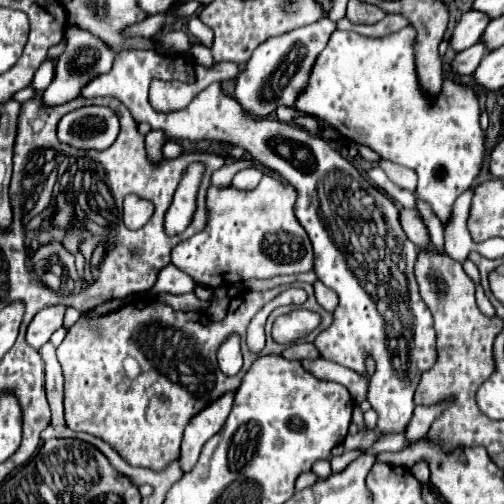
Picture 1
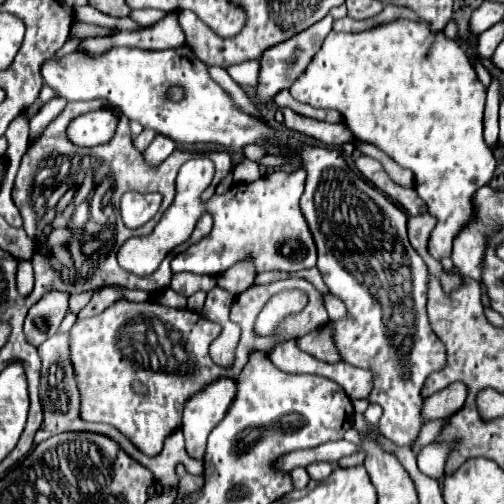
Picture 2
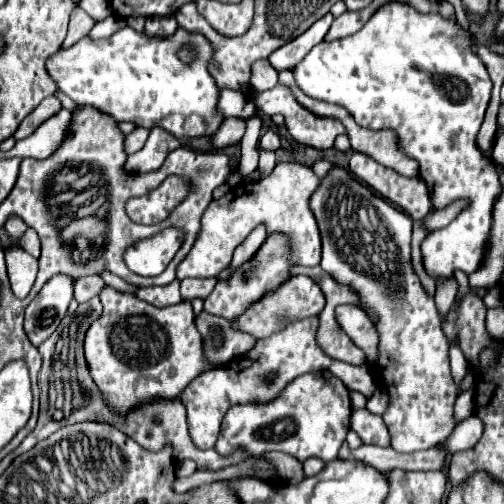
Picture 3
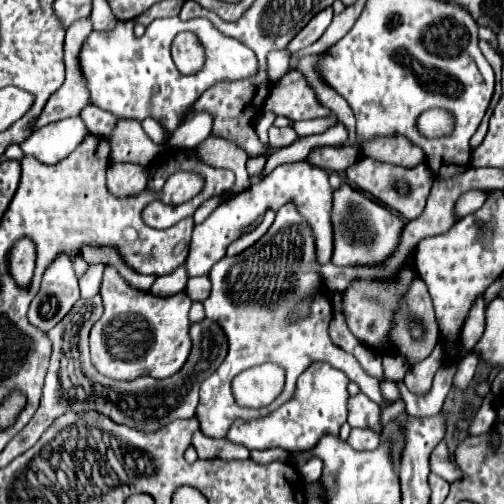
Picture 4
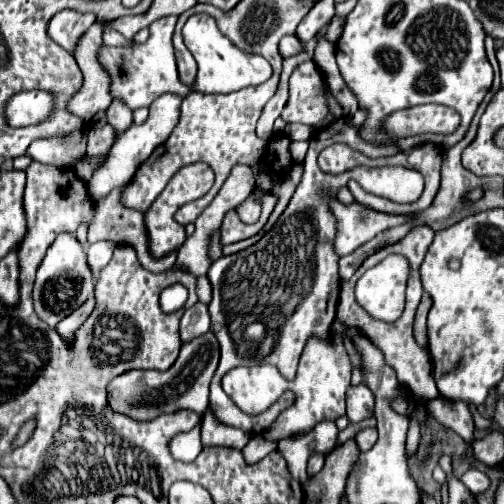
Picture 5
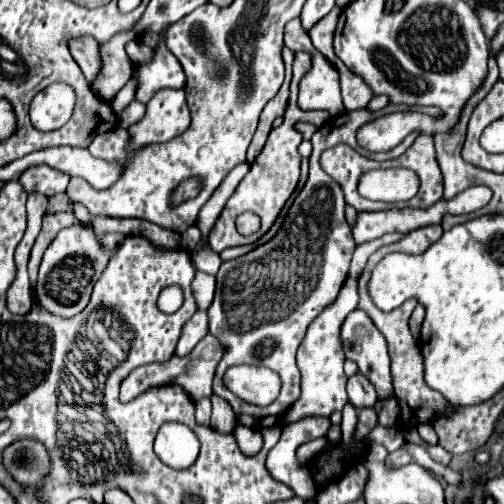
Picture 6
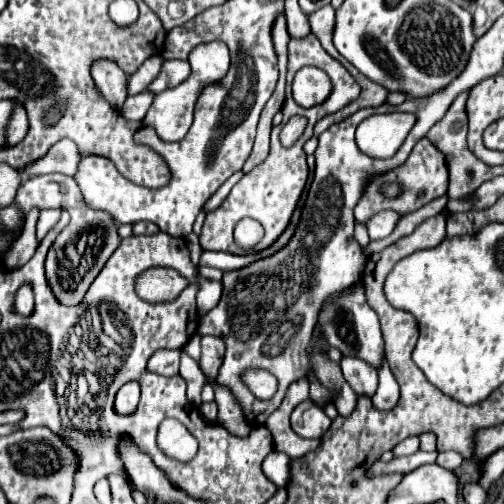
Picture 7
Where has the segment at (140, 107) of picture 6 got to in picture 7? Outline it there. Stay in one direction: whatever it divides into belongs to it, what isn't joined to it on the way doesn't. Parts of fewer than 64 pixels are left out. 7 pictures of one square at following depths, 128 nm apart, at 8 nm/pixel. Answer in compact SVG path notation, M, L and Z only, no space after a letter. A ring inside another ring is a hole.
M142 92L142 94L136 94L136 96L128 96L128 100L124 102L122 106L122 116L128 118L128 120L142 120L148 112L148 108L152 106L152 100L154 100L154 94L152 92Z

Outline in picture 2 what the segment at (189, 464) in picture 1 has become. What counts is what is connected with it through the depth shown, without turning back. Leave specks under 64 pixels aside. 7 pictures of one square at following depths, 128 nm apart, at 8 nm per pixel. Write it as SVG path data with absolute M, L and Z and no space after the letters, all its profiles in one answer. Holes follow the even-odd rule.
M220 378L202 388L184 404L182 432L186 438L186 452L192 458L204 458L206 438L212 428L224 418L228 406L236 396L236 380Z

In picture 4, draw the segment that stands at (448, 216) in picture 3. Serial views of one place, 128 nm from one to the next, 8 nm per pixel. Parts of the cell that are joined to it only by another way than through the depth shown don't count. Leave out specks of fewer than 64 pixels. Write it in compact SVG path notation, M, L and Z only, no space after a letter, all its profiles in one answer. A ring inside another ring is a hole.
M470 190L466 194L460 196L458 204L456 204L456 216L458 218L464 218L466 214L472 214L476 212L478 208L482 208L482 204L486 202L488 194L484 190Z

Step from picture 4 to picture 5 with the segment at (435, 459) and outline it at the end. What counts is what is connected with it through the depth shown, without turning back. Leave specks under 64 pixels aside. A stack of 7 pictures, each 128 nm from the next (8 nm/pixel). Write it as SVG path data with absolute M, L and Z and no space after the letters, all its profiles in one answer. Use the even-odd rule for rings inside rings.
M468 470L460 480L466 484L466 488L468 488L472 494L486 492L486 490L490 488L488 476L486 476L484 472L480 472L480 470Z

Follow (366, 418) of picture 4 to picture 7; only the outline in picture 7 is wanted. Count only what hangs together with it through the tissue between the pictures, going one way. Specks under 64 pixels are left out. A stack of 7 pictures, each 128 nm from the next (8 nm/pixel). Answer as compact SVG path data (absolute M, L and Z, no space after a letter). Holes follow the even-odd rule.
M342 356L340 360L342 372L346 382L354 388L358 396L367 395L372 397L378 387L378 372L370 364L364 364L364 360L356 360L352 356Z

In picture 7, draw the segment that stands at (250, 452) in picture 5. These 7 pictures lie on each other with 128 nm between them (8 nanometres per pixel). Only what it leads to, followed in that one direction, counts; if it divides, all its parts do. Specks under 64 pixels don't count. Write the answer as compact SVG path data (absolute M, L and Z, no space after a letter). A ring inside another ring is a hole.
M212 380L210 384L214 388L214 400L218 404L218 424L226 428L231 434L237 436L247 436L252 427L244 420L244 414L240 412L240 404L236 404L236 396L228 392L228 388L220 388Z

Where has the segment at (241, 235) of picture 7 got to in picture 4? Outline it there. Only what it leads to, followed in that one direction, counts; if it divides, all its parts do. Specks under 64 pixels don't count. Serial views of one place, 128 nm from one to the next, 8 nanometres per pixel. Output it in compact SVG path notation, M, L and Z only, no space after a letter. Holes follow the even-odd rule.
M292 162L276 166L260 184L250 186L246 192L220 204L202 224L194 226L190 254L188 254L188 274L204 276L222 258L222 248L240 236L240 230L252 224L266 210L280 210L288 200L294 200L300 214L310 222L316 236L316 254L320 264L332 260L332 188L328 182L328 172L310 166L308 162Z

